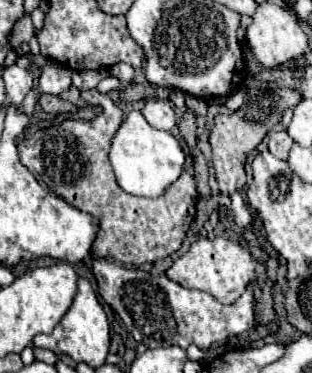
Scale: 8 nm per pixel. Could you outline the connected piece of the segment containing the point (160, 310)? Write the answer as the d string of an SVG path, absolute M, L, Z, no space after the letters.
M105 258L93 260L93 274L103 300L121 316L133 338L147 348L163 346L167 340L183 350L187 350L189 344L197 344L207 350L211 344L225 342L227 338L239 336L255 326L253 284L247 286L247 292L237 302L221 304L209 292L189 290L177 282L171 282L167 276L153 278L145 270L111 264Z

